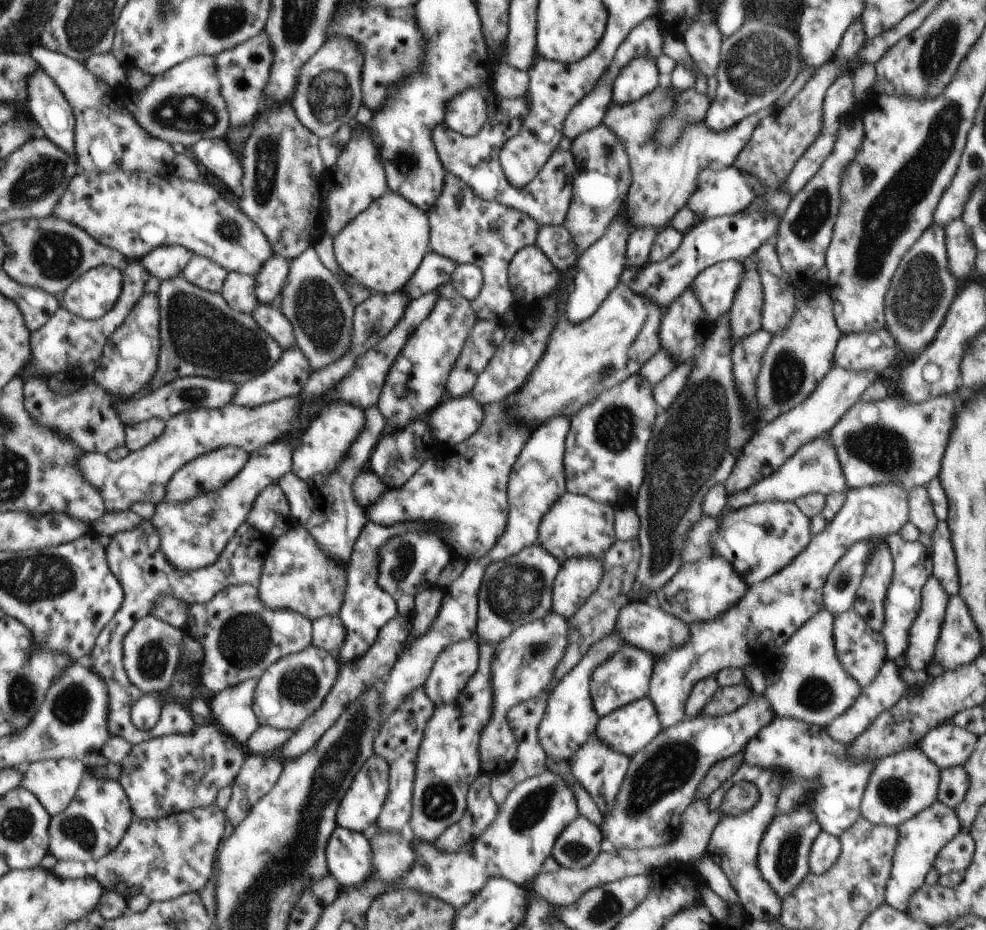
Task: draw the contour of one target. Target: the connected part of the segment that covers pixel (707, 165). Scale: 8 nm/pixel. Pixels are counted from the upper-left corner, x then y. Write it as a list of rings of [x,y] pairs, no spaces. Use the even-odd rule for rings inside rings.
[[[663,80],[650,94],[642,96],[636,102],[622,106],[612,104],[606,110],[602,122],[622,142],[630,160],[631,184],[623,205],[626,220],[630,224],[630,232],[638,228],[656,228],[660,231],[670,226],[674,216],[687,206],[690,196],[694,194],[700,171],[704,169],[719,171],[722,164],[726,166],[725,168],[731,167],[738,154],[748,144],[758,124],[763,124],[763,120],[775,111],[774,107],[759,110],[740,120],[736,126],[728,128],[724,132],[724,150],[718,142],[718,136],[706,130],[708,126],[705,120],[686,126],[686,130],[682,132],[674,146],[662,148],[662,144],[658,144],[658,124],[662,124],[662,120],[666,120],[666,116],[670,116],[670,112],[676,110],[674,96],[668,90],[670,85],[665,85]]]

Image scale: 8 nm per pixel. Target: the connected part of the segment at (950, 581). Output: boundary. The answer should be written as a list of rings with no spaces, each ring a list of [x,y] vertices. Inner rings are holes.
[[[938,521],[931,539],[932,576],[942,584],[949,595],[952,595],[954,592],[958,592],[958,570],[956,570],[956,562],[954,562],[952,544],[950,544],[948,524],[944,521]]]

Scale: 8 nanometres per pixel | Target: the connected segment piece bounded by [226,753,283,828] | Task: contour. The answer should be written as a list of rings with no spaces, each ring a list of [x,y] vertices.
[[[251,754],[241,774],[231,786],[231,798],[226,806],[226,818],[233,828],[249,818],[254,807],[274,788],[282,774],[283,764],[274,755]]]

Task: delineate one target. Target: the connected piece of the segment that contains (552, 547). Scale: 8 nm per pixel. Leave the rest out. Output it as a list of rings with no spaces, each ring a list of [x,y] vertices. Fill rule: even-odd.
[[[566,491],[542,518],[538,526],[538,543],[544,552],[550,552],[561,562],[581,556],[602,559],[617,541],[614,525],[615,510],[612,506]]]

